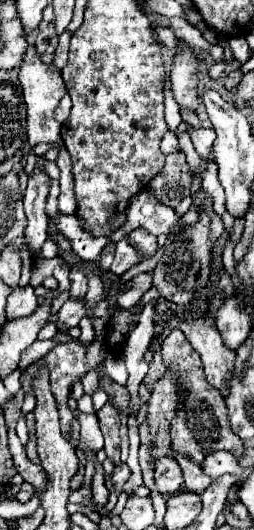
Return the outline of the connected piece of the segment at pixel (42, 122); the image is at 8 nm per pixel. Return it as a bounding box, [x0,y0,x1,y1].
[20,46,66,144]

